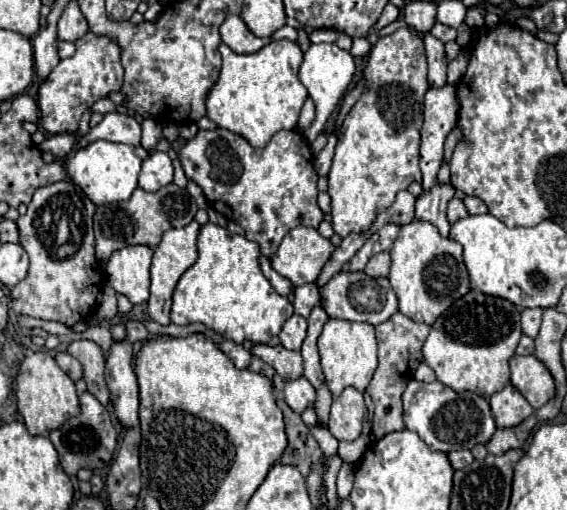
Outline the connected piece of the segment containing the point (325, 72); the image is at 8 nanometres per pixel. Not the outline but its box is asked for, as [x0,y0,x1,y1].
[299,44,355,142]

